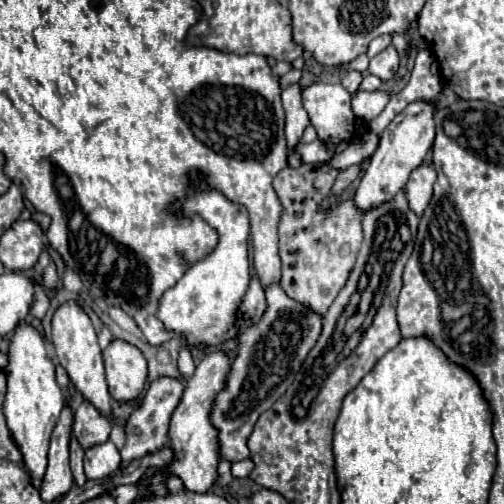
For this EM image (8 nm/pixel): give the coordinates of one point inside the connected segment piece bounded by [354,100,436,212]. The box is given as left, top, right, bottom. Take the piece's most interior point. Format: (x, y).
(403, 146)

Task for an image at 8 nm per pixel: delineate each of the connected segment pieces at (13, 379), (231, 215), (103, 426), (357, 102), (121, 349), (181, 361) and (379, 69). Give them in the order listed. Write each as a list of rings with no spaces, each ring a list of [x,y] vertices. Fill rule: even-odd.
[[[20,324],[14,332],[8,350],[10,362],[6,368],[8,376],[8,392],[4,400],[4,414],[8,420],[8,428],[12,432],[14,442],[18,444],[24,460],[26,474],[34,488],[40,490],[44,472],[48,466],[48,446],[50,434],[60,418],[60,412],[66,404],[64,394],[54,378],[54,364],[46,356],[46,342],[30,324]]]
[[[216,190],[190,196],[188,202],[184,202],[182,212],[202,216],[212,228],[218,230],[220,240],[216,250],[208,258],[188,268],[180,282],[164,294],[156,316],[166,324],[168,330],[184,334],[188,346],[196,346],[198,342],[206,342],[208,346],[220,346],[222,342],[236,336],[238,304],[250,284],[248,212],[244,206],[232,204]]]
[[[82,402],[80,408],[74,412],[74,438],[82,446],[82,450],[88,450],[96,444],[104,444],[110,436],[112,424],[90,404]]]
[[[358,90],[354,96],[352,96],[352,112],[360,118],[368,118],[368,120],[374,120],[382,110],[384,106],[388,104],[390,96],[386,92],[366,92],[366,90]]]
[[[112,340],[104,350],[104,366],[114,400],[132,402],[144,392],[148,368],[146,358],[136,346],[124,340]]]
[[[184,348],[184,350],[180,352],[180,358],[178,358],[178,370],[180,370],[180,374],[182,374],[186,380],[192,378],[192,374],[194,374],[194,362],[192,362],[192,356],[190,356],[188,348]]]
[[[390,44],[386,50],[382,50],[378,56],[374,56],[370,60],[368,72],[378,76],[380,80],[390,80],[394,76],[394,72],[398,70],[398,64],[400,64],[400,56],[398,56],[396,48]]]

